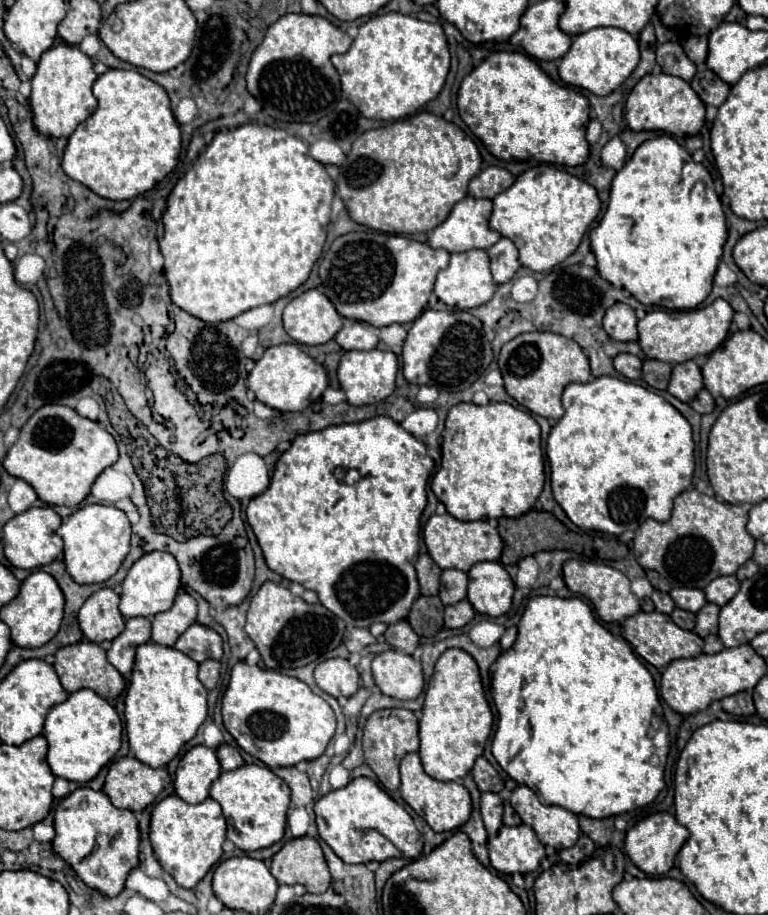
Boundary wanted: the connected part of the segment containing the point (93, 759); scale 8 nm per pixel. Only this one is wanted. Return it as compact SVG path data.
M81 689L67 697L67 701L55 705L45 719L43 735L49 743L47 763L55 777L63 777L75 783L91 781L121 747L123 725L117 711L95 691Z

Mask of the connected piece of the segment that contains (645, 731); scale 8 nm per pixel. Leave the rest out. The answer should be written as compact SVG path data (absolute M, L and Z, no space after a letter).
M549 595L529 599L513 647L503 651L491 665L491 685L499 715L491 743L493 757L519 785L533 789L541 803L603 819L643 807L663 789L669 729L655 681L629 643L601 627L583 599Z

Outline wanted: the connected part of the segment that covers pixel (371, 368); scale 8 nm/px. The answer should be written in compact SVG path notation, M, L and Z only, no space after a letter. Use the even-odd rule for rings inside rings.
M345 351L337 369L337 379L341 383L341 389L347 395L347 403L361 407L369 403L383 401L389 397L395 389L395 375L397 375L397 357L391 351Z

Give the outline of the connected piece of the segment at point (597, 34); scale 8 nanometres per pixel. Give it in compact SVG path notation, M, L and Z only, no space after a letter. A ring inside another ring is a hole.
M597 27L573 37L571 49L559 61L559 77L567 85L587 89L593 95L603 97L613 93L631 75L637 63L639 63L639 45L627 31L615 27Z

